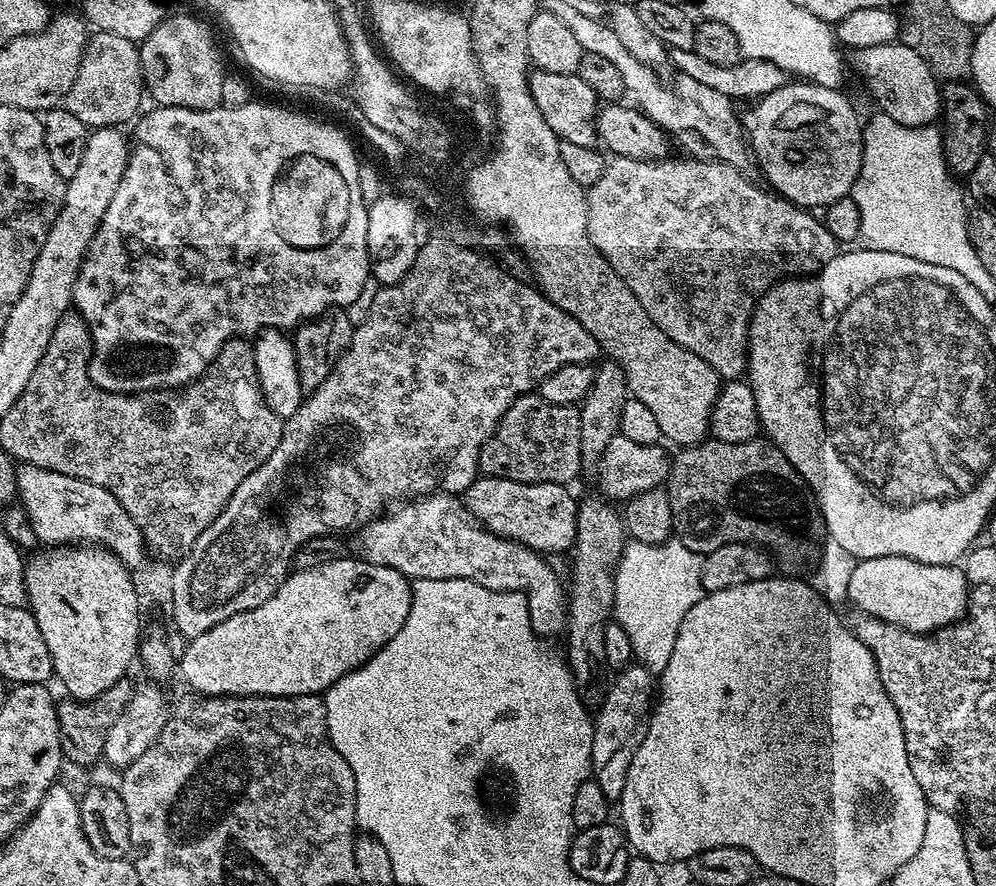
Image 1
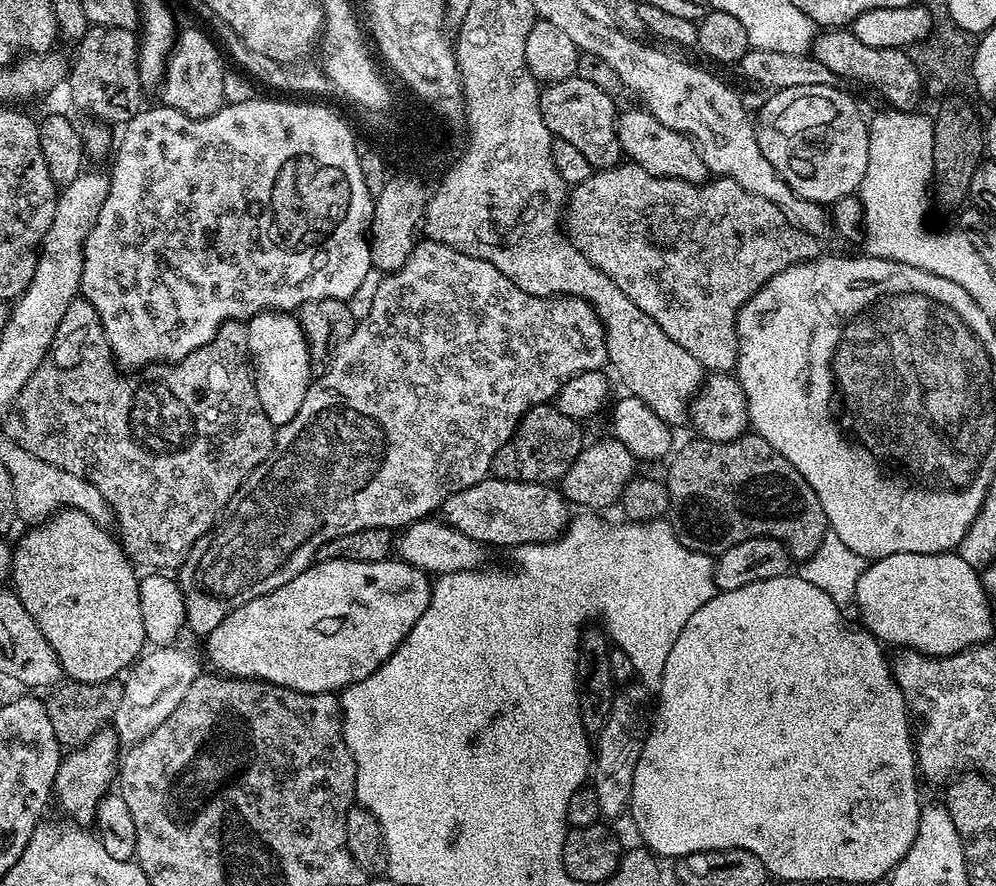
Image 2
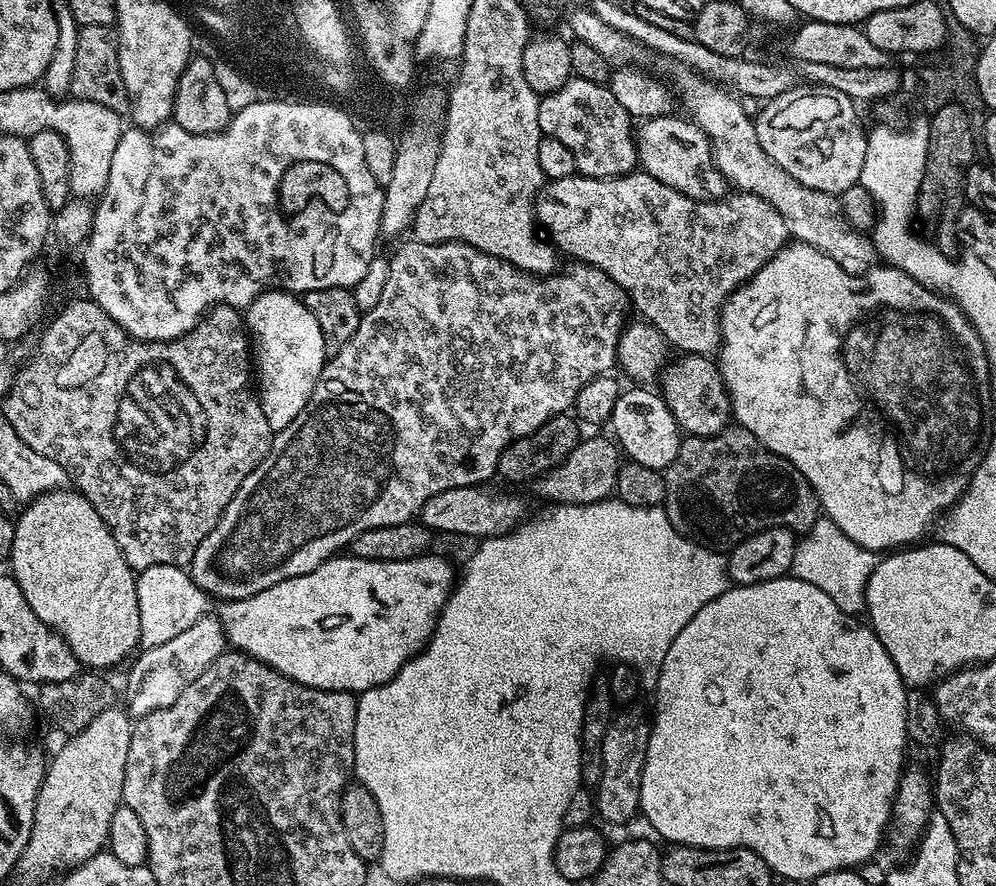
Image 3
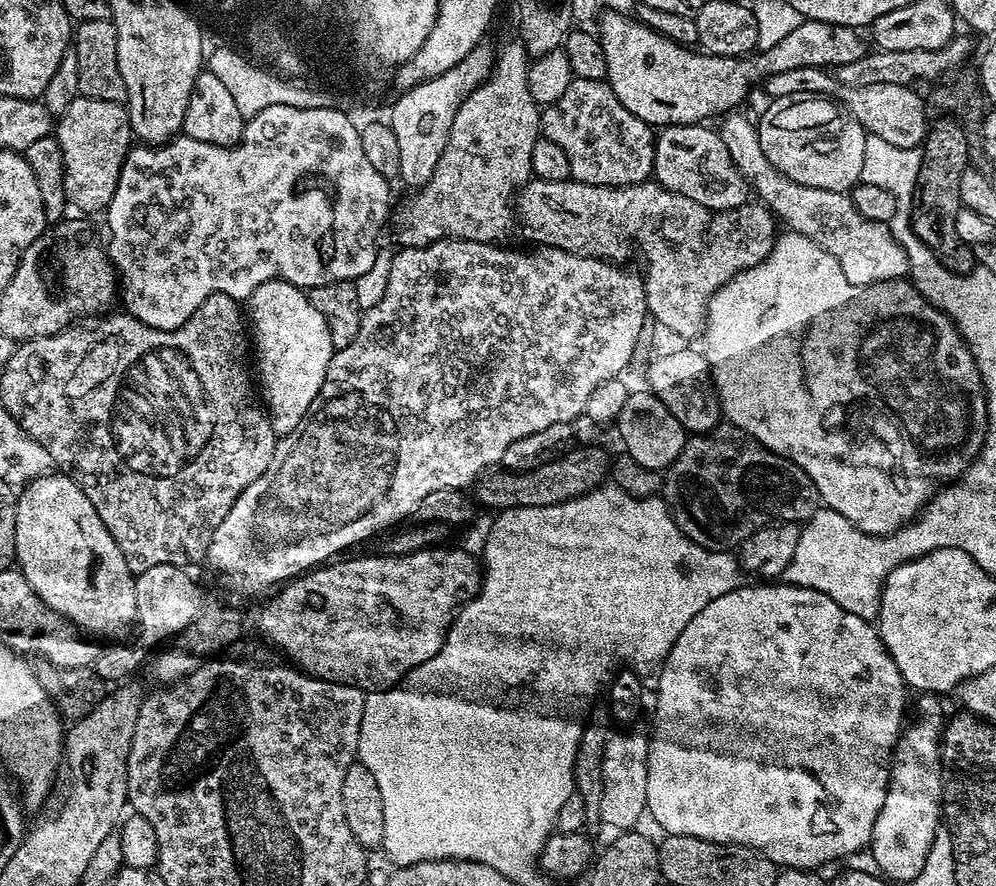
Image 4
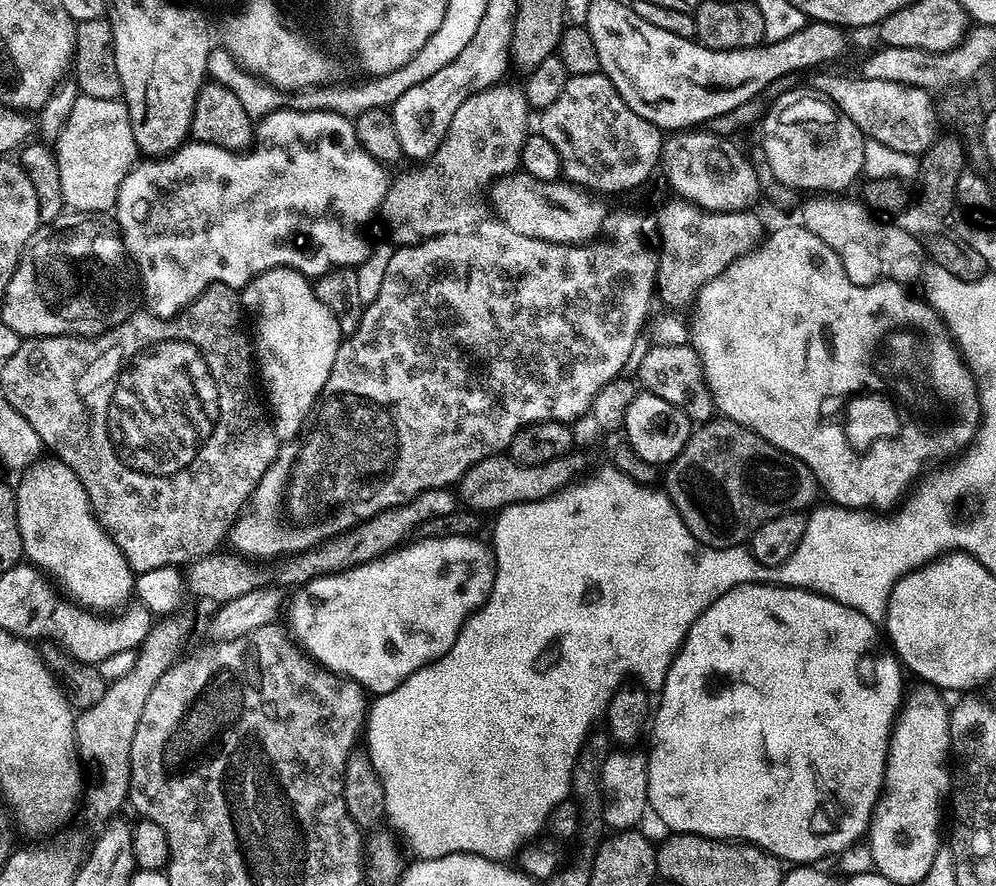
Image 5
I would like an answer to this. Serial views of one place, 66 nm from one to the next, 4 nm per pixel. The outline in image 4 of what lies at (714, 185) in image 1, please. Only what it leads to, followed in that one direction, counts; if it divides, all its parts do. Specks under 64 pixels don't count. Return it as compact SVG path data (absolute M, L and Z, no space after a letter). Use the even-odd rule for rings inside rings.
M574 179L528 181L514 196L514 216L524 223L524 228L545 248L561 248L579 256L612 258L624 248L624 240L636 236L644 228L644 260L648 265L642 271L644 293L648 303L648 316L664 328L680 336L699 337L710 314L710 298L747 268L768 258L778 235L778 221L763 204L749 202L728 212L714 212L685 196L677 196L668 188L655 182L631 184L625 188L606 188L583 184ZM676 212L676 236L668 232L667 218Z

